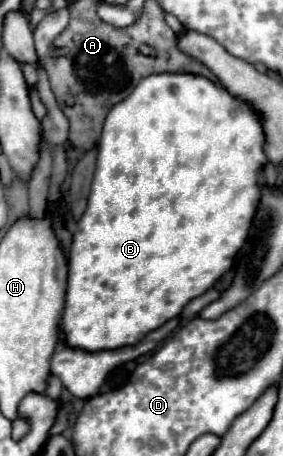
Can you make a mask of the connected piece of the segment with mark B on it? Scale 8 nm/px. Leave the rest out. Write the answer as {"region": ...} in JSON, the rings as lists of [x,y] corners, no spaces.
{"region":[[[151,74],[137,84],[137,88],[129,94],[129,98],[121,100],[117,106],[109,110],[103,124],[101,140],[99,140],[97,170],[93,176],[87,210],[77,222],[77,230],[73,234],[73,244],[69,252],[69,284],[67,284],[63,318],[61,318],[61,326],[67,334],[67,346],[79,346],[89,352],[133,346],[141,342],[149,332],[157,330],[171,318],[179,316],[183,306],[189,300],[207,292],[233,266],[233,258],[245,244],[249,226],[253,222],[253,214],[261,198],[259,176],[263,166],[267,164],[265,150],[263,150],[265,134],[261,126],[263,122],[257,110],[253,110],[247,102],[233,98],[233,94],[229,94],[221,84],[199,74]]]}

